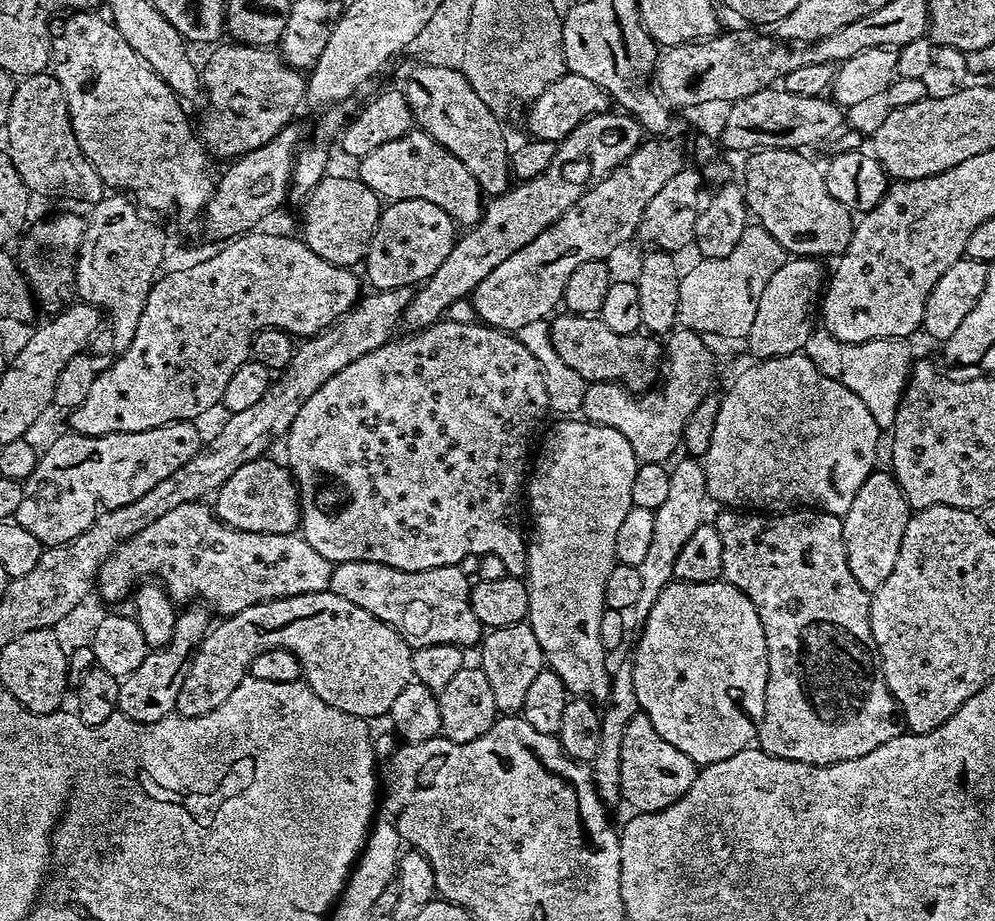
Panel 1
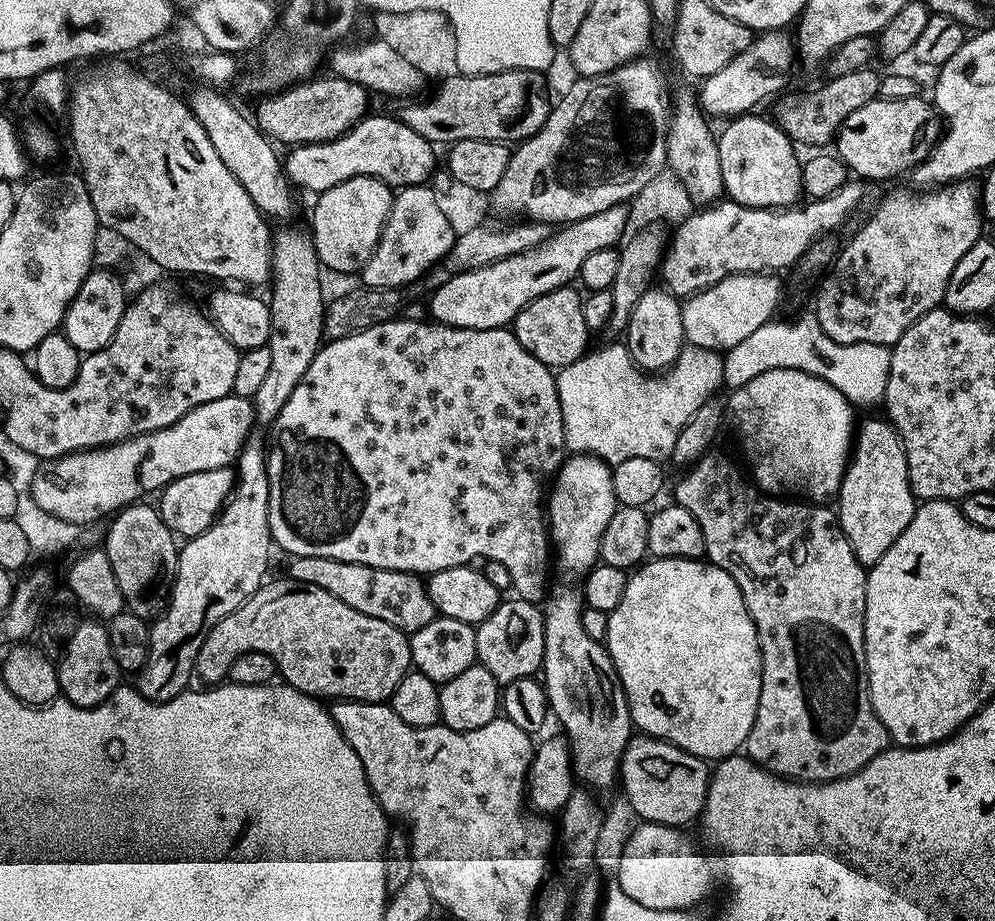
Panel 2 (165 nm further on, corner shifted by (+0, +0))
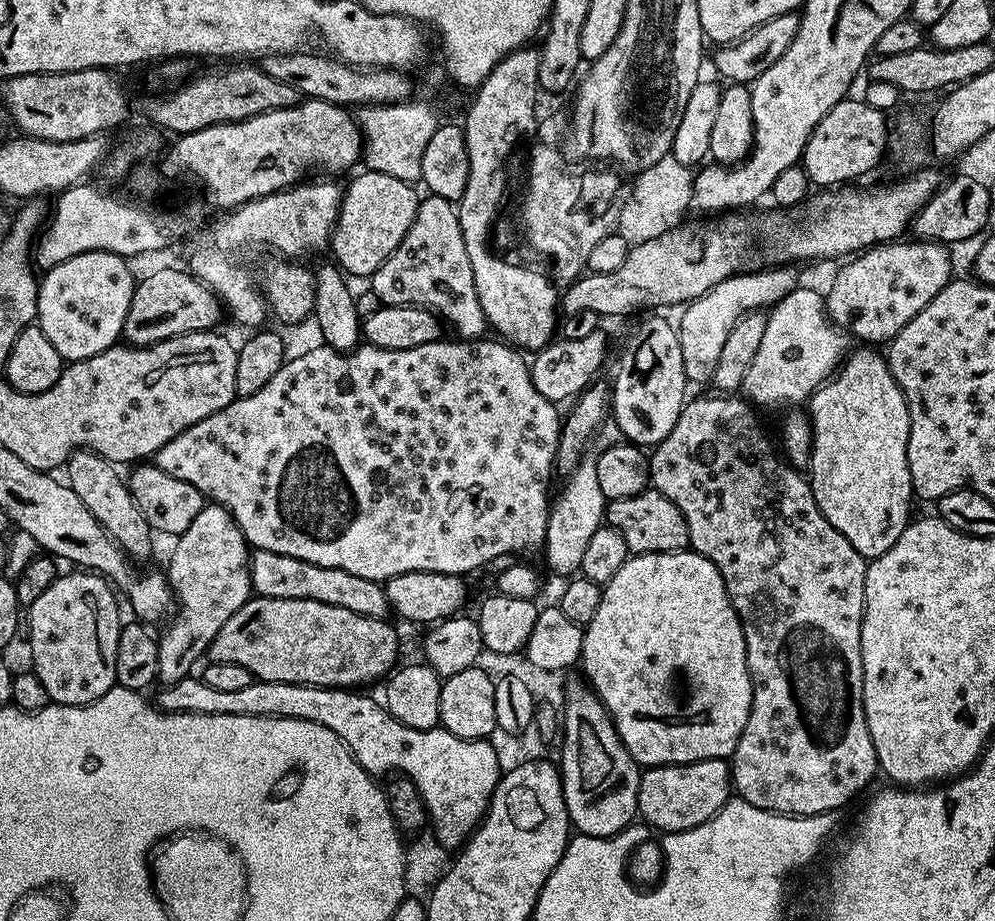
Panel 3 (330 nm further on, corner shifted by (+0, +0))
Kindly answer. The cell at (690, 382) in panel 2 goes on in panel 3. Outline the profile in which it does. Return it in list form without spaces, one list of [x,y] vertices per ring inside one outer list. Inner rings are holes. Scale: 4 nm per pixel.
[[[580,463],[573,472],[567,473],[566,480],[568,485],[561,490],[557,500],[555,497],[548,513],[542,553],[544,552],[544,560],[554,575],[572,578],[580,571],[586,545],[590,543],[594,530],[598,530],[605,523],[606,508],[603,503],[596,504],[600,496],[600,487],[595,463]]]

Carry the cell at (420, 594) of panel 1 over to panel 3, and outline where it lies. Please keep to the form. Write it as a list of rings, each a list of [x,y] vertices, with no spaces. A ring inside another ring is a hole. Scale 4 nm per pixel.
[[[256,550],[248,561],[252,590],[256,596],[270,598],[302,598],[314,602],[326,602],[330,606],[342,606],[346,610],[354,610],[354,614],[384,618],[389,615],[388,595],[384,593],[384,584],[370,578],[358,578],[358,574],[350,574],[346,570],[338,570],[330,566],[318,566],[314,562],[302,562],[298,558],[290,558],[286,554],[274,554],[270,550]]]

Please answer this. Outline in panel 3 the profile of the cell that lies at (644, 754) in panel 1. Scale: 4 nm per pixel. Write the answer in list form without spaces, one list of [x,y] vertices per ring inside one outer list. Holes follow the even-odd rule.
[[[727,759],[663,764],[641,771],[638,812],[645,825],[653,829],[661,828],[661,833],[681,832],[702,826],[702,822],[714,818],[714,814],[718,814],[722,806],[728,803],[733,792],[732,770]]]

